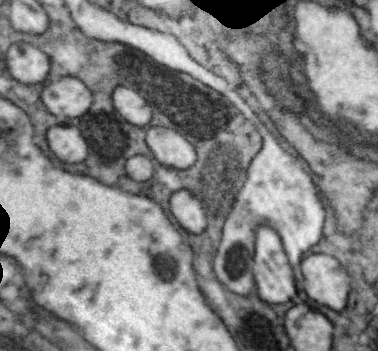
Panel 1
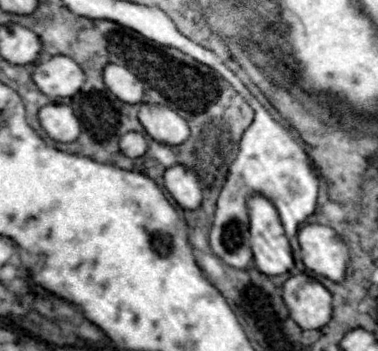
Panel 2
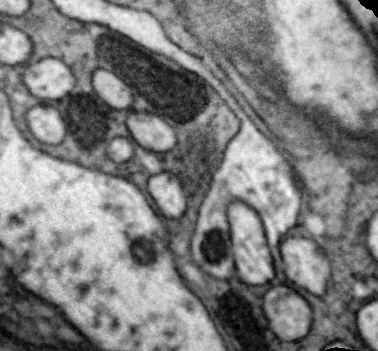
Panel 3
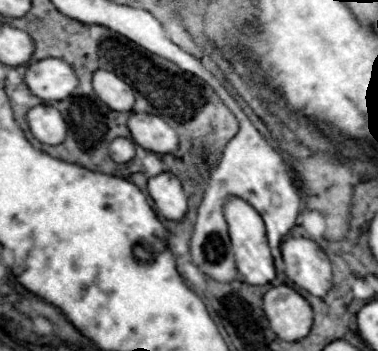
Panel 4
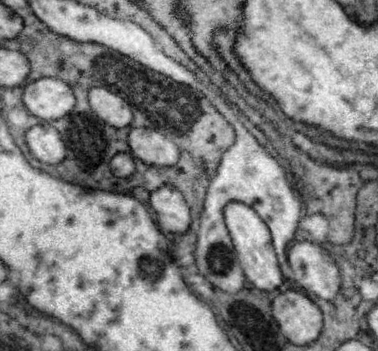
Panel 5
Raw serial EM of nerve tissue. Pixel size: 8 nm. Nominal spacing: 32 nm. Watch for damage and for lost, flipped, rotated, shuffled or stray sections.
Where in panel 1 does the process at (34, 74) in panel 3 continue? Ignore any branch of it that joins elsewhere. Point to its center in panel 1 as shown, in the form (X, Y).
(68, 96)

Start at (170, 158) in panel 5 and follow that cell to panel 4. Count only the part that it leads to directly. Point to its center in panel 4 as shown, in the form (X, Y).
(148, 130)

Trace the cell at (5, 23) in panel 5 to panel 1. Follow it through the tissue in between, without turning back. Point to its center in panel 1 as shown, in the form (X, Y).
(26, 14)

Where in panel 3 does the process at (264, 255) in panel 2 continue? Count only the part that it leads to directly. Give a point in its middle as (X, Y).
(254, 264)

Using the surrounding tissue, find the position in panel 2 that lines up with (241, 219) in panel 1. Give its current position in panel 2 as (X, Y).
(236, 191)

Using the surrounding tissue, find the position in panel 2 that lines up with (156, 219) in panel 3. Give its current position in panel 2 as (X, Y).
(173, 213)

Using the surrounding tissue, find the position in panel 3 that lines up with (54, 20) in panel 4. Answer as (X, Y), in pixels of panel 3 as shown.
(54, 20)

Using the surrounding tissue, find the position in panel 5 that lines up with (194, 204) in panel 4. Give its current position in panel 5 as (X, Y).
(197, 214)

